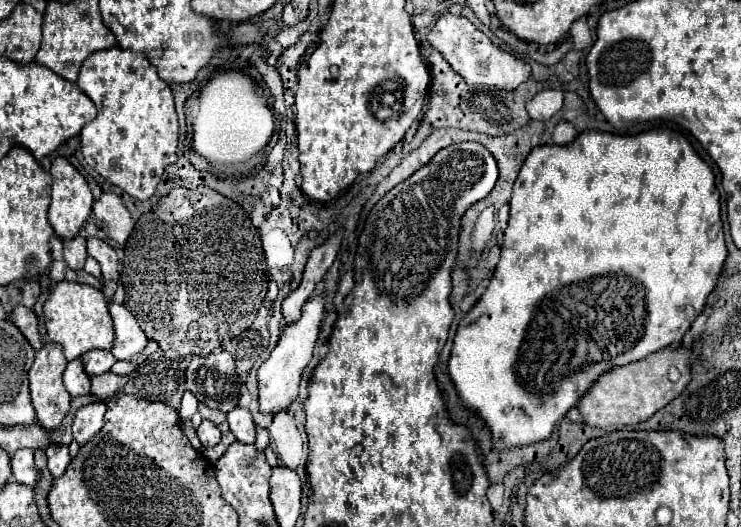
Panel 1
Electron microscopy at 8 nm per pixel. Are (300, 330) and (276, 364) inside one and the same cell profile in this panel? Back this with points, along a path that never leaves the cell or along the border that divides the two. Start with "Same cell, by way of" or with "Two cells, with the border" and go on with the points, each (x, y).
Same cell, by way of (289, 346)

